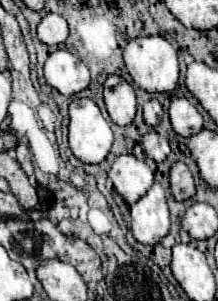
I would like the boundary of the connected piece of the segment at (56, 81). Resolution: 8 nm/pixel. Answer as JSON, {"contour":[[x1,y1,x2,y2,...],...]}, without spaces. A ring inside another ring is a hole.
{"contour":[[55,50,45,62,45,80,63,96,73,96,89,86,89,68,69,50]]}

